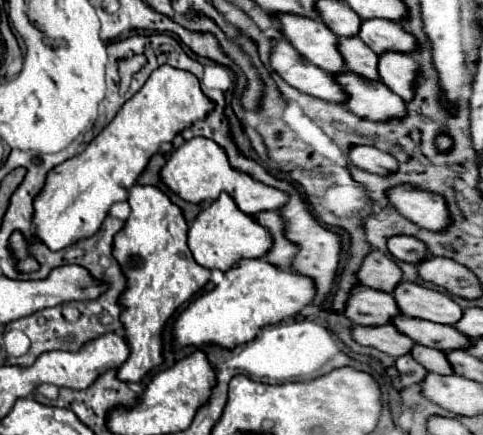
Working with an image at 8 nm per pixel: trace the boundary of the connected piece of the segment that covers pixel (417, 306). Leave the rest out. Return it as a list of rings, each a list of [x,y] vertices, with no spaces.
[[[401,281],[395,289],[395,301],[401,313],[441,325],[453,325],[461,319],[463,309],[447,295],[421,287],[417,283]]]

